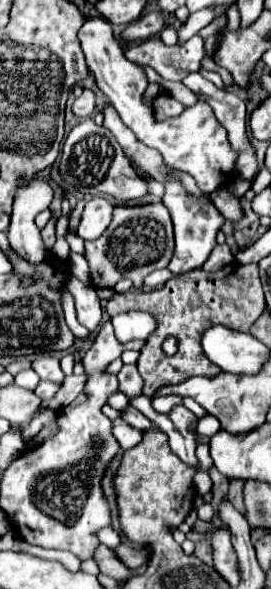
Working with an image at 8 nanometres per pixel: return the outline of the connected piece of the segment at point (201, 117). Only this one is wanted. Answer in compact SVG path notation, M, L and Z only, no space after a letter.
M103 17L87 19L79 31L79 41L87 59L87 67L95 75L97 87L107 95L109 103L117 109L121 121L137 135L141 143L157 149L169 167L189 173L203 193L213 193L221 189L225 181L235 175L237 153L227 141L227 129L223 129L223 125L215 121L211 105L207 105L205 101L197 101L195 105L187 107L179 117L159 121L155 117L155 99L151 99L151 103L145 101L145 89L149 85L147 75L143 67L125 59L123 47L113 35L111 25L107 25Z

